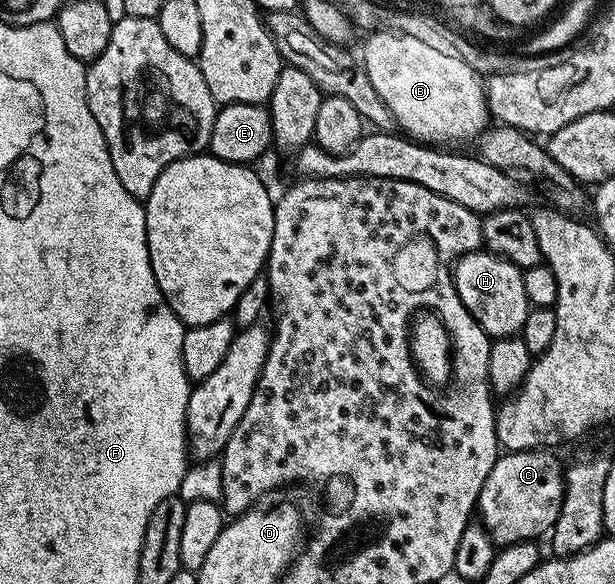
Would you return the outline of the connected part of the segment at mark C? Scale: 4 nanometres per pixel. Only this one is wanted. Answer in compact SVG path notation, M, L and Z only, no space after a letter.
M551 449L503 453L489 469L489 477L481 485L477 515L489 538L500 548L538 540L538 535L546 536L554 527L567 488L564 464L559 464L555 454Z

